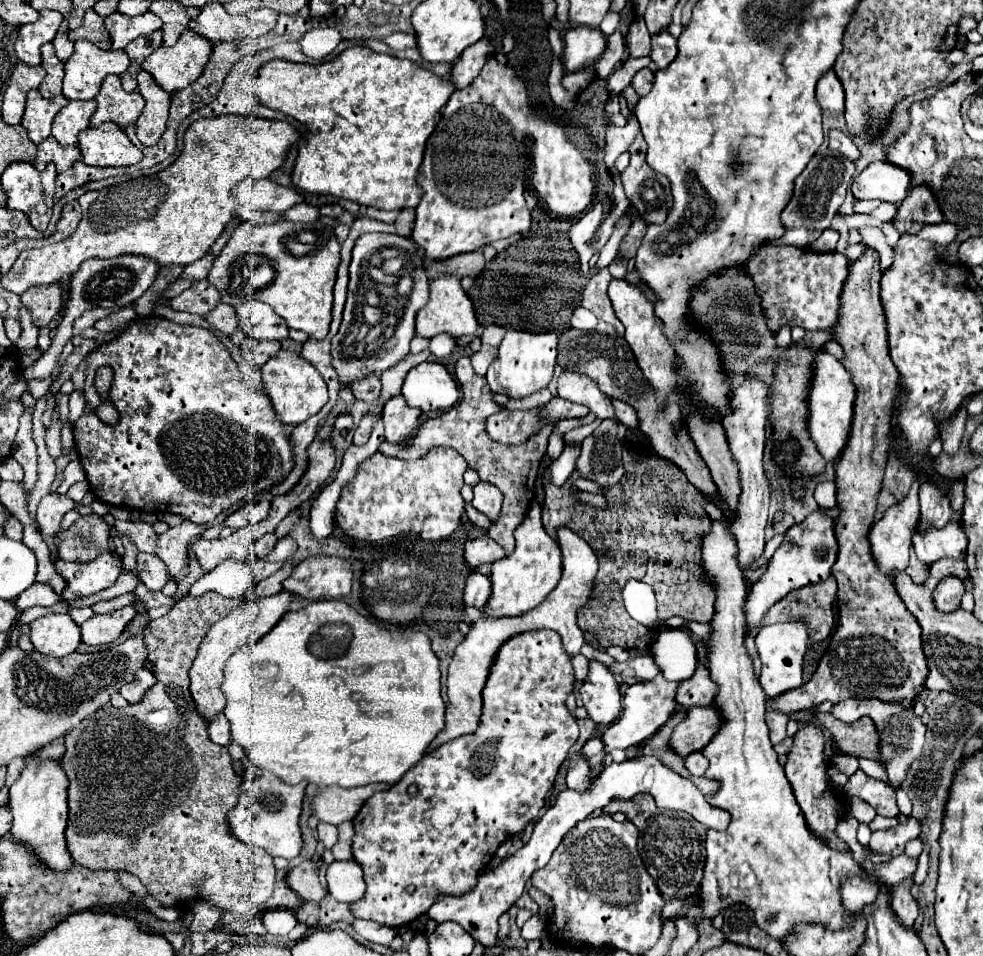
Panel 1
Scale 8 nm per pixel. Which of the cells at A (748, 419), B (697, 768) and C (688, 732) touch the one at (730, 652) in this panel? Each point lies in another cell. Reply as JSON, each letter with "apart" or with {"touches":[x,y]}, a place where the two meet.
{"A":{"touches":[736,552]},"B":{"touches":[707,760]},"C":{"touches":[719,727]}}

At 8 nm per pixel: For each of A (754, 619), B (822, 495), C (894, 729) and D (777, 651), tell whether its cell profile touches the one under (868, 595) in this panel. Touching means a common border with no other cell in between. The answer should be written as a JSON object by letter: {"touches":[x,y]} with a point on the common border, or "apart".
{"A":{"touches":[837,546]},"B":{"touches":[836,493]},"C":{"touches":[880,697]},"D":{"touches":[786,690]}}

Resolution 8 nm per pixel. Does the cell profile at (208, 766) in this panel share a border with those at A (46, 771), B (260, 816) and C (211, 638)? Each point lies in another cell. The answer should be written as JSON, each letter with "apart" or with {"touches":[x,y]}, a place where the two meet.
{"A":{"touches":[68,813]},"B":{"touches":[237,836]},"C":{"touches":[196,656]}}

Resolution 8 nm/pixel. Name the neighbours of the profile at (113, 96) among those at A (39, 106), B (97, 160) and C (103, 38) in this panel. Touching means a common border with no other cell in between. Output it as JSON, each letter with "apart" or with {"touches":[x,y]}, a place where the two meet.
{"A":"apart","B":{"touches":[108,121]},"C":"apart"}

